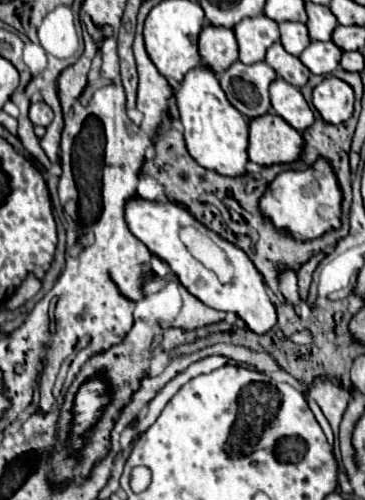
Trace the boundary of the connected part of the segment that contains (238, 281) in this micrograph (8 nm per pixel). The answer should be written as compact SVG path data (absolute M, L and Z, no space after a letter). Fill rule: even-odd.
M136 198L126 204L126 220L132 234L154 256L166 262L180 280L180 284L206 306L238 314L256 334L266 334L276 324L274 304L266 292L264 278L254 268L252 260L238 246L200 224L188 210L182 210L176 204L154 204L144 198ZM202 250L222 250L226 272L214 270L204 264L200 260Z

